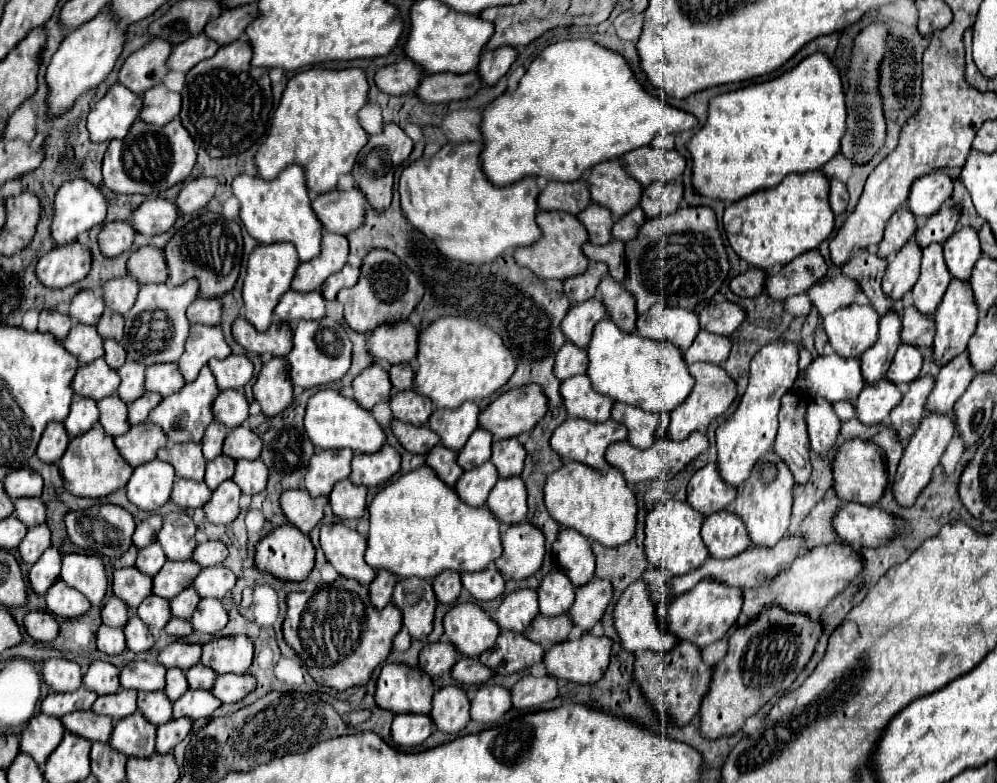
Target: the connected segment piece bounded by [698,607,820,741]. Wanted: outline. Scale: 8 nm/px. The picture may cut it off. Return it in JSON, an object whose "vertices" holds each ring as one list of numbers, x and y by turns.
{"vertices":[[780,607,766,609,758,619,736,627,730,635,728,653,714,667,708,693,700,703,698,731,702,737,714,741,740,731,748,717,752,717,776,693,786,691,794,683,796,675,812,657,818,637,820,625,816,621,810,621,804,615,790,615]]}

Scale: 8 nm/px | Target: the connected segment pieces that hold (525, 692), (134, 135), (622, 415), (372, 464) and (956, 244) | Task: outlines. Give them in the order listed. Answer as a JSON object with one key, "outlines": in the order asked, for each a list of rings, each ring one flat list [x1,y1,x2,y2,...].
{"outlines":[[[526,675,510,689,510,693,512,693,512,707,528,711,546,701,552,701,558,695,558,687,554,677]],[[172,119,170,123,158,127,158,125,150,125,144,121,136,121,132,123,128,135,124,139,114,139,108,145,108,151,104,155,104,185,114,191,114,193,142,193,142,195,150,195,150,193,160,193,176,183,182,183,194,169,196,165,196,145,192,141,192,137,186,133,186,129,180,125,180,119]],[[614,403,610,419,628,429,628,443,636,449,648,449,654,443,654,431,658,427,656,413,644,413,642,409,632,409,632,405]],[[384,445,380,451,370,455,354,455,350,481,354,485,376,487,386,483,400,469,400,455,394,447]],[[960,229,946,243,942,243,944,261,952,277,968,281,972,265,980,259,980,241,976,241,976,229]]]}

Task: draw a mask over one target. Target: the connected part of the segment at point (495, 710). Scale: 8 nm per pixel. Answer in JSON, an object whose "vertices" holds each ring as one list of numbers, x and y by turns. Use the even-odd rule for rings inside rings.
{"vertices":[[484,685,470,701,470,719,476,723,494,723,508,711,508,691,498,685]]}

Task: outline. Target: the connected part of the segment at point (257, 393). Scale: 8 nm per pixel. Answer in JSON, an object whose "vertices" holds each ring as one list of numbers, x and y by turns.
{"vertices":[[272,357,262,365,258,379,252,387,254,399,266,417,274,417,292,403,292,383,288,381,286,361]]}

